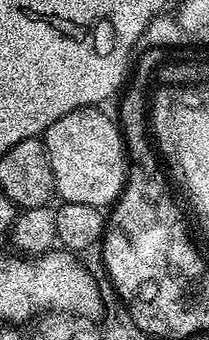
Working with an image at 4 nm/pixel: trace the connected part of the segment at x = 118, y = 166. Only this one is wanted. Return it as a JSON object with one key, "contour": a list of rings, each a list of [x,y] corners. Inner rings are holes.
{"contour":[[[99,107],[79,108],[54,122],[44,132],[42,137],[46,146],[46,154],[50,158],[50,170],[54,170],[56,183],[55,195],[65,204],[82,202],[86,206],[104,210],[115,205],[120,199],[120,192],[124,189],[124,181],[128,174],[129,161],[126,159],[126,145],[122,129],[115,119],[100,112]]]}

